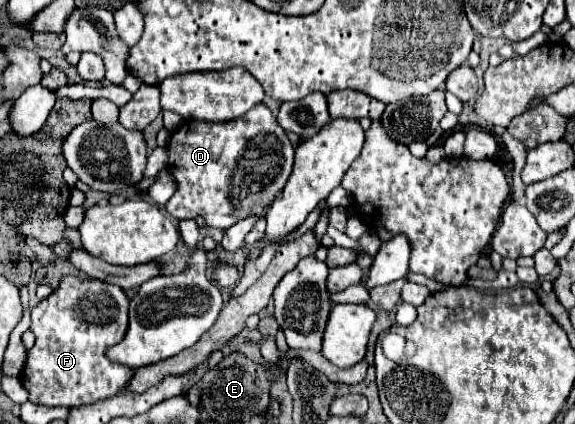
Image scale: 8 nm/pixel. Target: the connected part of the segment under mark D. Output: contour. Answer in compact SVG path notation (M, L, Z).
M259 103L243 117L225 123L185 121L179 129L171 133L171 139L167 143L167 153L169 153L167 169L169 173L173 173L177 181L177 191L165 205L165 209L177 219L193 219L201 215L209 227L227 229L243 217L259 215L277 197L277 193L281 193L293 169L295 149L285 129L277 125L277 119L273 117L271 109Z

